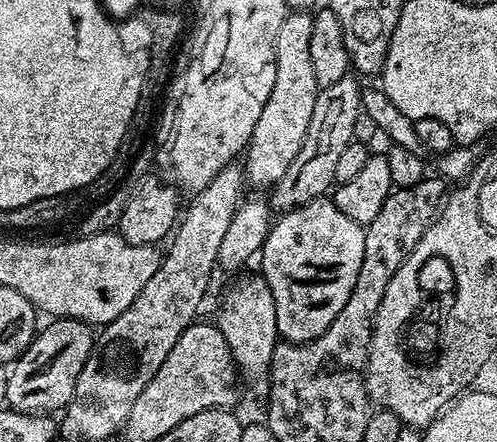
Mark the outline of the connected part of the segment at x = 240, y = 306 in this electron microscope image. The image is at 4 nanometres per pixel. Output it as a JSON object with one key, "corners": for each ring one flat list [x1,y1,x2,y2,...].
{"corners":[[258,273,237,276,237,279,225,293,216,324,219,331,230,345,231,355,234,357,237,374,248,390,265,398,269,389,270,357,280,338,277,333,277,314,274,306,274,295,266,285,264,277]]}

